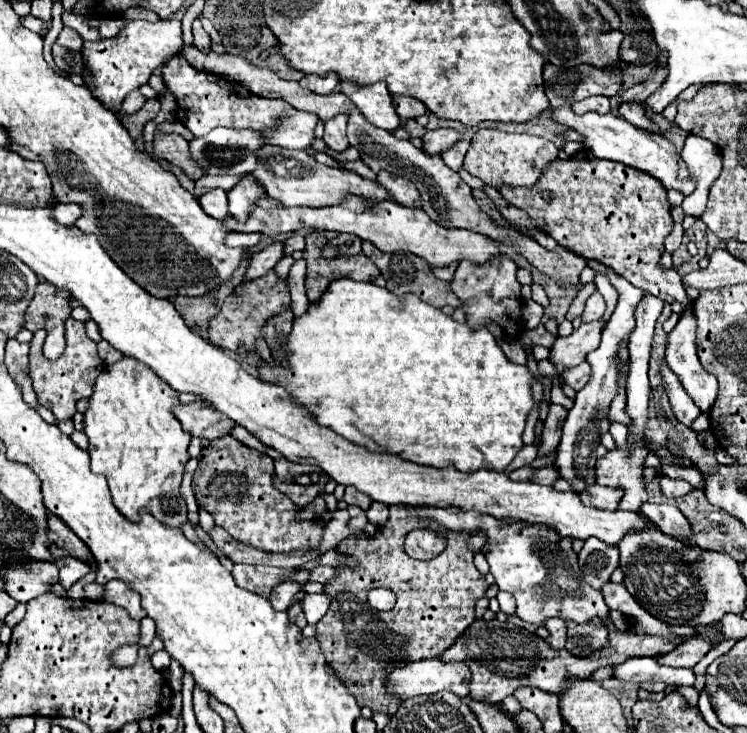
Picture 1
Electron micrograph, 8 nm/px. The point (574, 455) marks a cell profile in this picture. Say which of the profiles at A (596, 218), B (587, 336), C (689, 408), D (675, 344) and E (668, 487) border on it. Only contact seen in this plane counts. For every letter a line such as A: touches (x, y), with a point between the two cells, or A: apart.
A: touches (628, 281)
B: touches (599, 342)
C: apart
D: apart
E: apart

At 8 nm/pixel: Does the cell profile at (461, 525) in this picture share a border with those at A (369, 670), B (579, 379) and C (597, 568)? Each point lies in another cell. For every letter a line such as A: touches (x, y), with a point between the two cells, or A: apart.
A: touches (423, 518)
B: apart
C: touches (583, 575)

